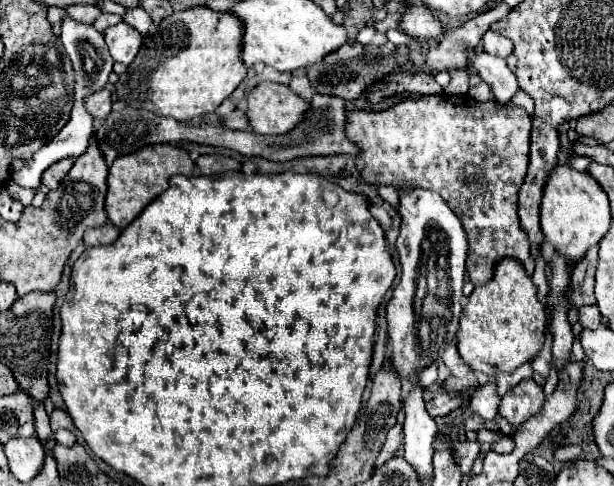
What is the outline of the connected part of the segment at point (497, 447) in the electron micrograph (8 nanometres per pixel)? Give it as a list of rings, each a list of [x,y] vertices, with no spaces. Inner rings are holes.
[[[502,433],[502,439],[500,441],[494,441],[492,443],[492,451],[496,451],[496,453],[508,453],[512,449],[514,449],[512,435],[506,435],[506,433]]]

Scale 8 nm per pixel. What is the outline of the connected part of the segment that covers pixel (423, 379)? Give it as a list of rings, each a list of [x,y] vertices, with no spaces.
[[[436,363],[431,364],[428,367],[425,367],[420,372],[420,385],[427,389],[431,384],[433,384],[438,377],[438,367]]]

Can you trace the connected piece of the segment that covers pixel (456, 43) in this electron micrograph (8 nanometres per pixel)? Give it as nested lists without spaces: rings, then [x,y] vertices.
[[[498,3],[492,9],[468,19],[464,25],[448,31],[438,47],[426,53],[426,65],[436,75],[450,69],[466,69],[466,49],[476,47],[482,35],[488,31],[490,23],[508,15],[510,7],[506,3]]]

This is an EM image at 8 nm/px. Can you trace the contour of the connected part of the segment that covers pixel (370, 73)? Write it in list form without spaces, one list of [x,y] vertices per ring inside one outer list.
[[[346,41],[340,51],[332,51],[332,55],[316,63],[316,67],[308,67],[308,79],[316,93],[360,99],[364,95],[364,87],[368,87],[368,83],[376,83],[380,73],[388,75],[388,71],[396,71],[396,67],[404,67],[404,63],[410,63],[408,45],[394,45],[390,41],[384,45],[360,45],[358,41]]]

